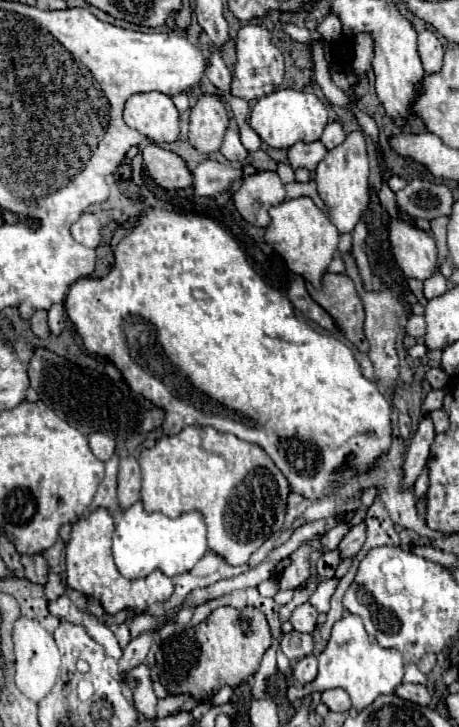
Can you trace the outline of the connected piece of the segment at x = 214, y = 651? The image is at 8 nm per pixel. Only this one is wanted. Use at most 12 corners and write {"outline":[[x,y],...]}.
{"outline":[[256,608],[214,610],[166,638],[170,696],[212,702],[260,668],[272,644]]}

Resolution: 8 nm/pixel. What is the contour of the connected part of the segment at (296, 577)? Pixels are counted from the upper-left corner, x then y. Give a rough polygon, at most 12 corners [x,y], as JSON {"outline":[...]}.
{"outline":[[322,536],[306,540],[290,554],[280,590],[296,590],[310,576],[310,556],[324,552]]}

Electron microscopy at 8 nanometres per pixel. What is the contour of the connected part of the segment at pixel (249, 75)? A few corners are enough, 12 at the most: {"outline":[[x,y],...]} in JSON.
{"outline":[[268,28],[236,38],[234,96],[256,100],[282,82],[284,56]]}

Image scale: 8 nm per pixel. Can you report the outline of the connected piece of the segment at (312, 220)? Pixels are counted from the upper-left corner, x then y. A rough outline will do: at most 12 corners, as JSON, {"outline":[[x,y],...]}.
{"outline":[[310,198],[270,208],[264,240],[320,286],[336,226]]}

